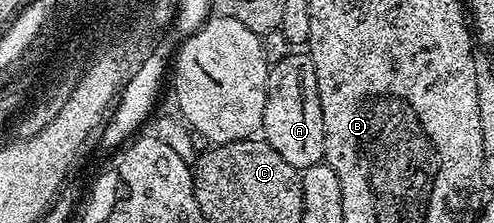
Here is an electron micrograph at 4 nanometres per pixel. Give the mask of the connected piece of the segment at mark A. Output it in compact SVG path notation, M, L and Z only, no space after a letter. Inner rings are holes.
M290 51L288 56L270 67L261 132L263 139L269 145L286 162L291 162L291 166L299 170L310 168L324 161L323 110L319 102L315 66L304 51Z

